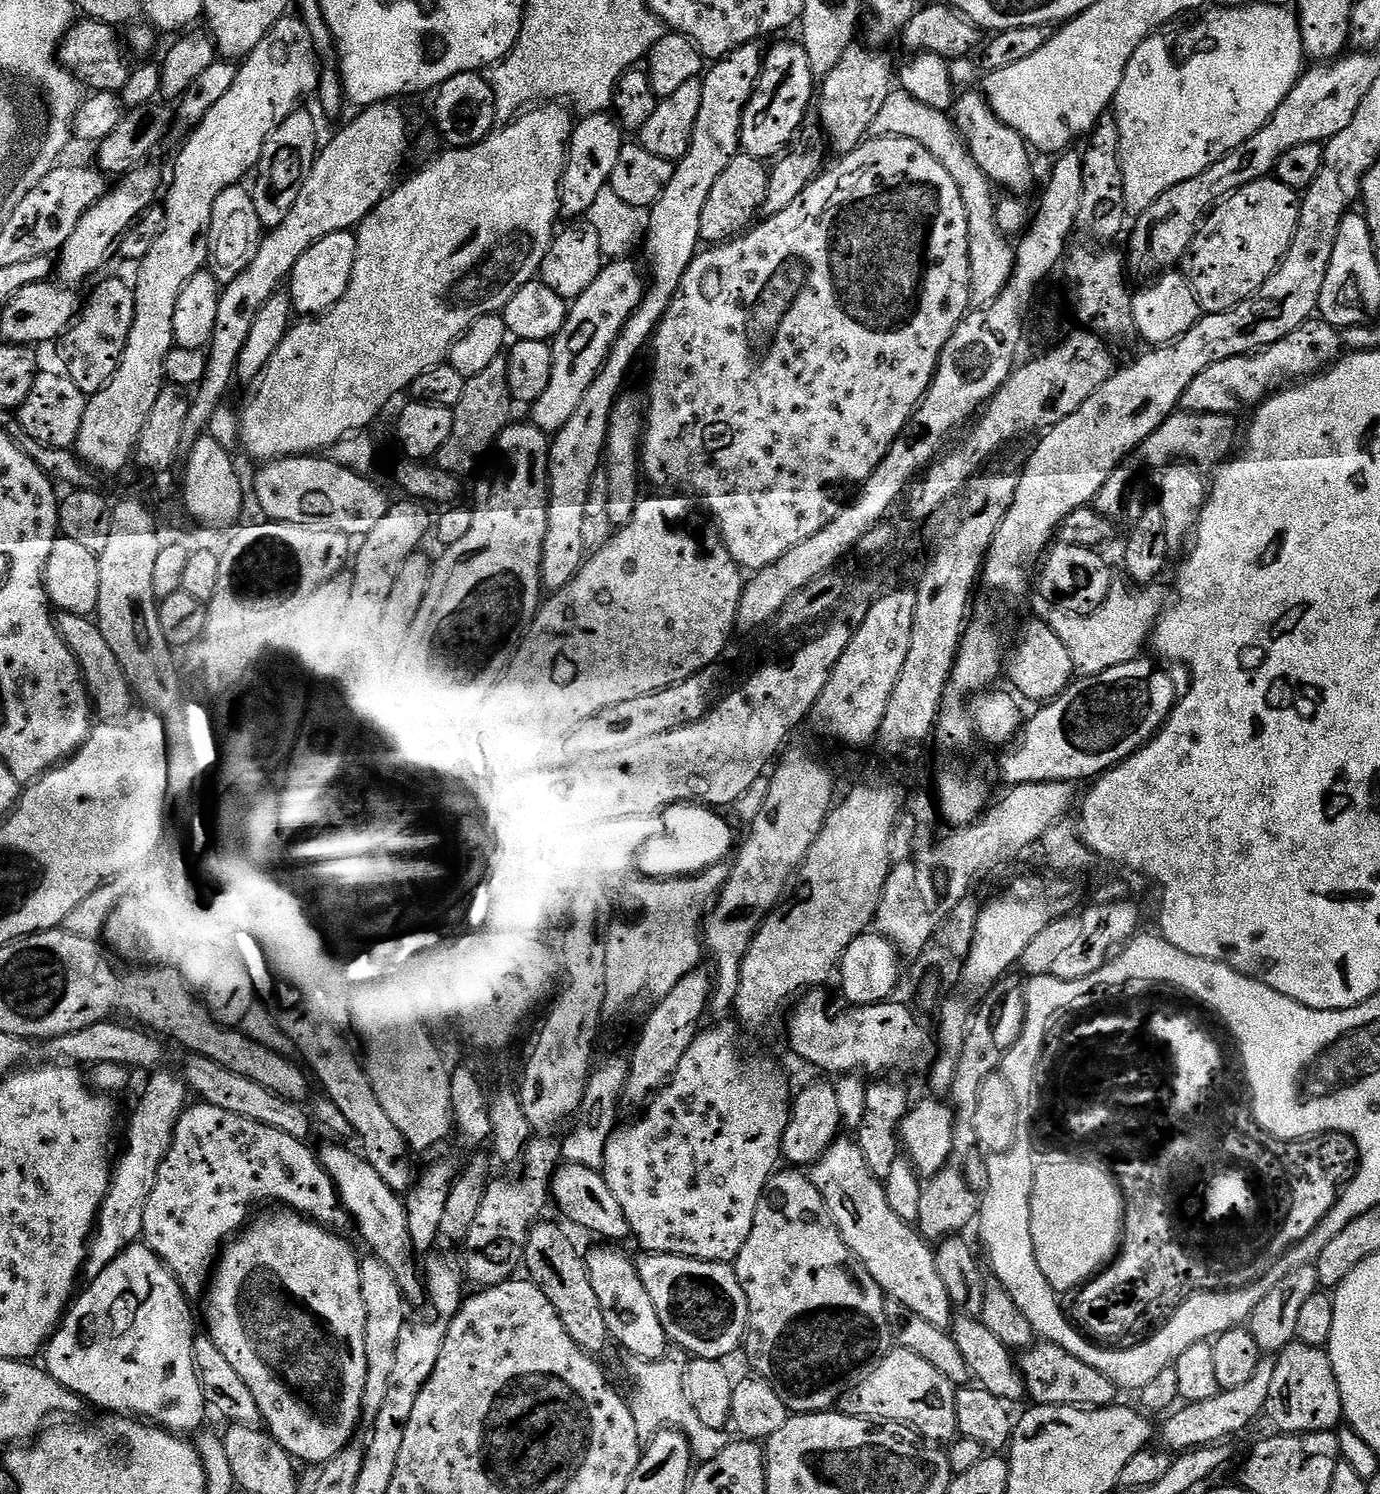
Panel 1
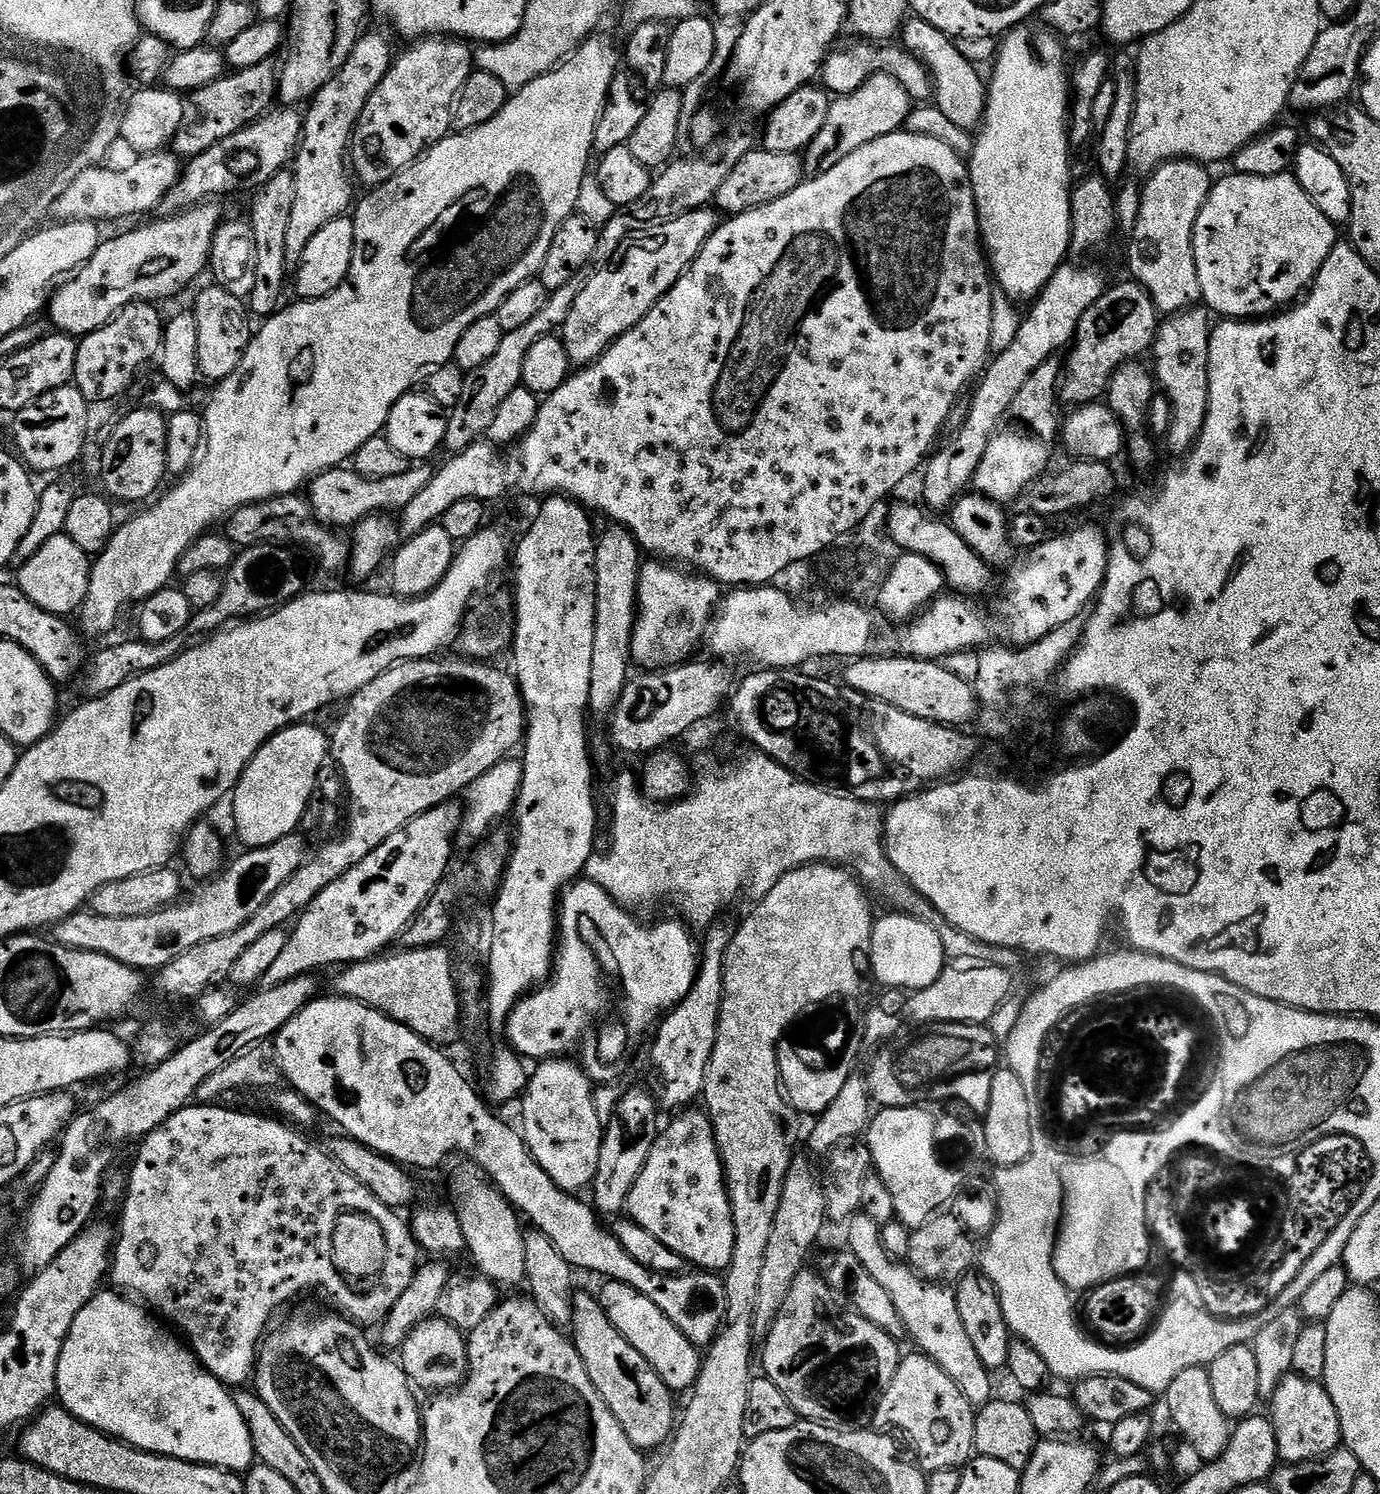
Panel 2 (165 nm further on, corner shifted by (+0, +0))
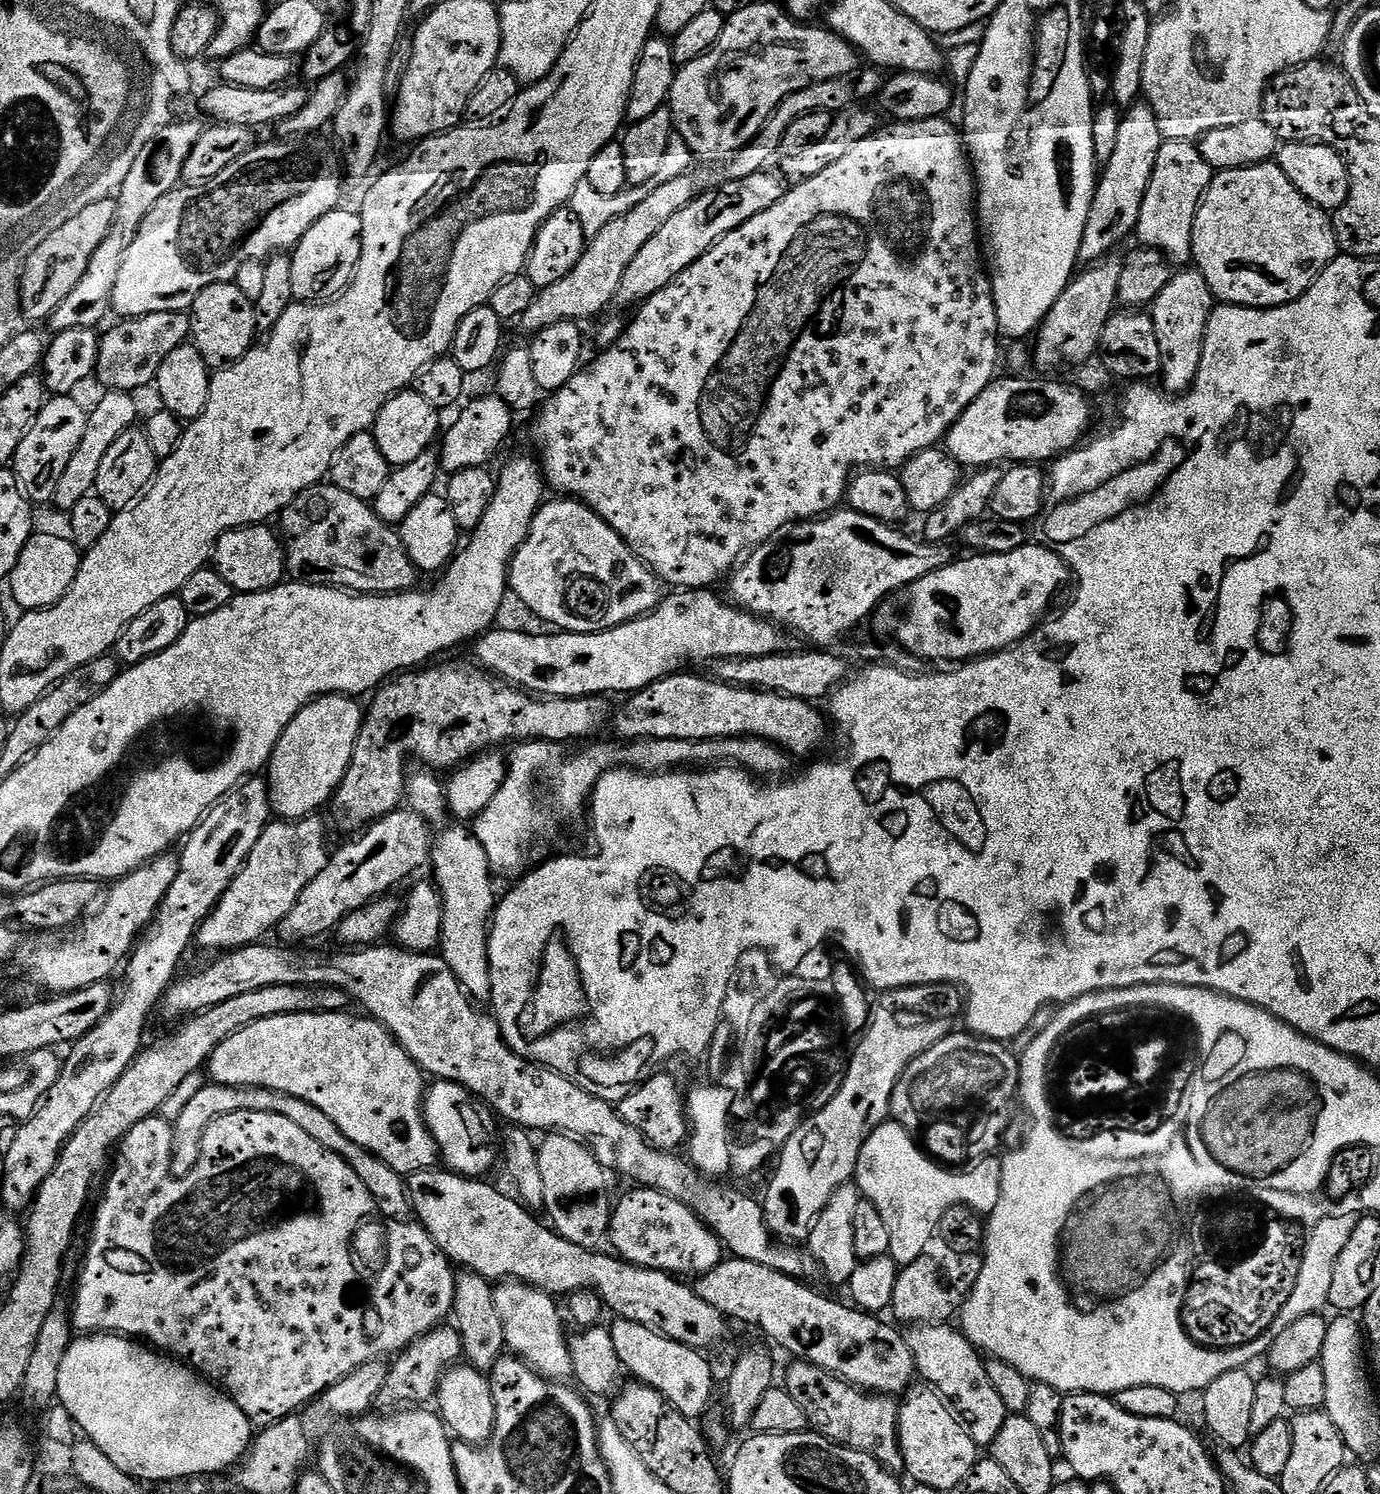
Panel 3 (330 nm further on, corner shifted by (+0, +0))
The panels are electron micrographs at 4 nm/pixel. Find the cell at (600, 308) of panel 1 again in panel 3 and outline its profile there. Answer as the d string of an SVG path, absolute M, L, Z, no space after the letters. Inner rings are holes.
M765 170L758 174L750 174L741 180L729 180L727 184L713 187L707 192L701 192L690 206L678 210L642 250L634 257L634 262L626 266L626 274L622 274L622 286L616 291L619 303L639 305L649 300L658 290L662 290L682 270L686 270L695 260L702 258L726 234L730 234L738 226L750 222L762 210L770 210L774 202L784 197L786 181L783 175Z

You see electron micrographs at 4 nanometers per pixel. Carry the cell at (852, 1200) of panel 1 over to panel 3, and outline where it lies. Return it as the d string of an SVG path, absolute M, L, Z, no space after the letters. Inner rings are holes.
M951 1323L943 1324L917 1324L909 1327L903 1333L904 1341L910 1346L910 1354L916 1363L916 1371L919 1379L925 1385L931 1386L954 1405L954 1411L964 1429L970 1434L970 1438L977 1446L991 1446L994 1438L998 1438L998 1432L1007 1422L1010 1413L1003 1405L1002 1397L994 1390L987 1373L987 1363L982 1359L981 1353L976 1349L959 1327L951 1328Z

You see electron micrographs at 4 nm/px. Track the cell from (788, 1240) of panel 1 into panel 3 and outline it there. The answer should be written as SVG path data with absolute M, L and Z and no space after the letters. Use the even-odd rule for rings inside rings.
M792 1362L782 1384L787 1388L790 1398L794 1398L794 1402L806 1410L809 1425L821 1436L833 1440L835 1444L870 1454L893 1474L904 1472L898 1430L900 1410L893 1397L853 1388L833 1372L803 1362Z

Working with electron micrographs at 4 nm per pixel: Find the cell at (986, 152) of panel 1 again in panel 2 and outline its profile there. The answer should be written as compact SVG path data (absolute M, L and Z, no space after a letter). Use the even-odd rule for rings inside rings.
M912 18L902 29L902 44L915 59L928 67L934 85L934 104L940 107L937 108L939 115L945 116L950 123L960 128L979 129L988 105L986 80L980 77L981 69L962 56L955 39L938 30L938 26L930 26L930 22Z

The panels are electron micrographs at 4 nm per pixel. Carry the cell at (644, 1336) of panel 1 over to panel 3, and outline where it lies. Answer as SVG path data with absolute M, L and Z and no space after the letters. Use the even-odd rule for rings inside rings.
M619 1318L613 1319L610 1331L614 1338L614 1350L618 1350L618 1358L635 1381L652 1388L674 1410L682 1413L687 1420L699 1421L699 1416L712 1404L712 1368L703 1351L686 1346L682 1342L666 1339L662 1334L642 1326L638 1322L630 1322Z

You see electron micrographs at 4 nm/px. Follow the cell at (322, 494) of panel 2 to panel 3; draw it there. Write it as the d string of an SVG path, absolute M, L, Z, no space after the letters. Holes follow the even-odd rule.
M489 394L489 396L480 396L477 400L470 400L459 409L461 412L456 424L449 426L448 433L446 428L443 433L444 441L442 436L439 441L441 444L438 444L440 467L448 474L491 465L493 463L491 460L499 454L500 447L507 442L508 435L512 432L514 413L506 406L506 402L500 400L499 396Z

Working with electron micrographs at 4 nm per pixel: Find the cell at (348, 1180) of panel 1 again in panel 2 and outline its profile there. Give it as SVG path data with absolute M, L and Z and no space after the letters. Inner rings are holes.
M439 1318L424 1319L423 1322L421 1322L420 1325L417 1326L416 1329L410 1333L410 1335L408 1335L406 1342L400 1345L398 1349L398 1363L400 1367L403 1368L404 1372L408 1375L408 1379L412 1381L413 1385L415 1385L417 1389L425 1388L425 1390L428 1391L428 1394L439 1394L445 1390L458 1388L468 1377L468 1342L465 1333L458 1331L453 1324L446 1322L445 1320Z

